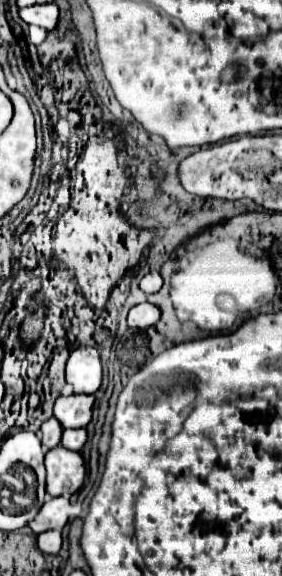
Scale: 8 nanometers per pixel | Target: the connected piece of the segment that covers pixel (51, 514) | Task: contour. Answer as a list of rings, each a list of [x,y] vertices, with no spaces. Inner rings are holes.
[[[59,496],[59,498],[45,498],[45,504],[41,506],[41,510],[37,512],[37,516],[27,524],[35,534],[47,532],[47,530],[63,530],[63,526],[67,524],[67,506],[69,500]]]

